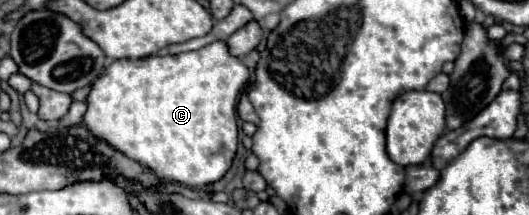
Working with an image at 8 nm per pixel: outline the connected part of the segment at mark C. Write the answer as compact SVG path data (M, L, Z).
M222 41L180 55L120 59L106 67L94 81L86 99L88 111L82 125L126 157L154 169L160 177L188 187L204 187L222 179L232 165L238 147L236 97L242 93L248 79L250 71L228 53L226 43Z

